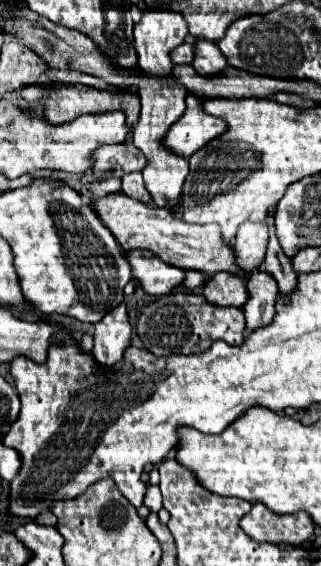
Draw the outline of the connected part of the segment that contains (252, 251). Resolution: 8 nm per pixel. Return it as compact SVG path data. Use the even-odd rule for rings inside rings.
M241 223L235 235L235 251L237 261L245 271L249 267L259 267L269 243L269 227L267 223Z

